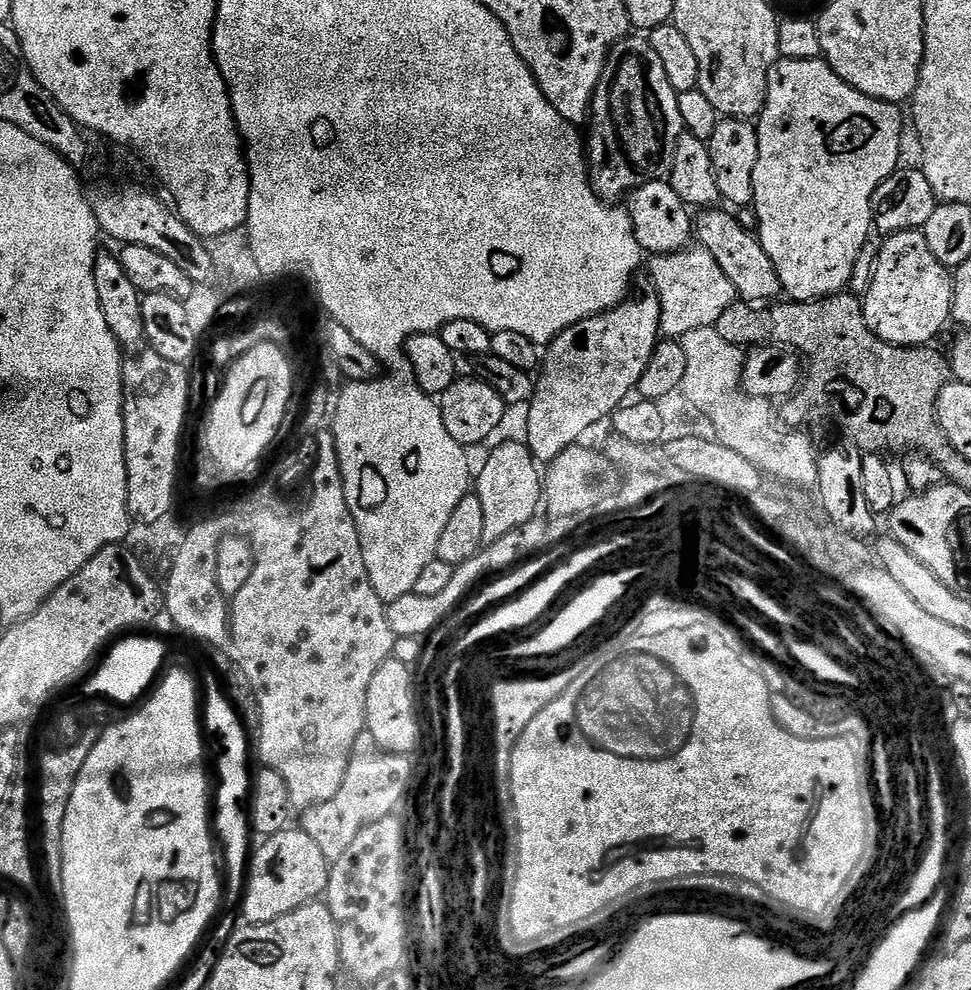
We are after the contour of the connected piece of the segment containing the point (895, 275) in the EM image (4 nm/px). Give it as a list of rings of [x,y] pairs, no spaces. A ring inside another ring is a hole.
[[[923,231],[895,232],[883,243],[876,254],[874,282],[870,282],[870,290],[862,298],[864,324],[871,332],[878,334],[878,338],[903,348],[931,345],[932,339],[952,320],[952,277],[944,264],[930,254]]]

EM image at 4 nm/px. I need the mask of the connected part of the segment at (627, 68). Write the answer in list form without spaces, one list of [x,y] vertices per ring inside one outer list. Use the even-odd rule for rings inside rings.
[[[629,34],[610,50],[602,78],[592,96],[592,111],[586,124],[588,179],[592,181],[592,189],[597,196],[605,202],[623,201],[635,188],[655,180],[664,180],[672,171],[674,146],[685,132],[682,110],[678,110],[678,93],[674,86],[670,86],[651,39],[644,37],[643,40],[640,36],[643,35]]]

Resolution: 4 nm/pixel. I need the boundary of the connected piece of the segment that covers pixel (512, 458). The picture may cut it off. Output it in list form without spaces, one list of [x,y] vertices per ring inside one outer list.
[[[508,440],[498,445],[475,473],[474,494],[478,502],[482,502],[485,544],[498,542],[498,538],[506,538],[510,530],[518,530],[518,526],[537,519],[539,512],[536,511],[542,508],[542,468],[532,457],[527,443]]]

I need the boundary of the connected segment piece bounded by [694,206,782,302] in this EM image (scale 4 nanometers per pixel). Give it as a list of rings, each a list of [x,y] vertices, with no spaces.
[[[720,206],[705,208],[695,217],[694,236],[699,247],[710,250],[710,254],[714,254],[714,262],[722,266],[722,274],[730,278],[730,282],[736,287],[737,297],[741,301],[775,301],[781,295],[782,289],[778,274],[774,270],[774,262],[770,262],[759,239],[749,229],[742,227],[739,219],[731,211],[728,213],[723,210],[728,211]]]

